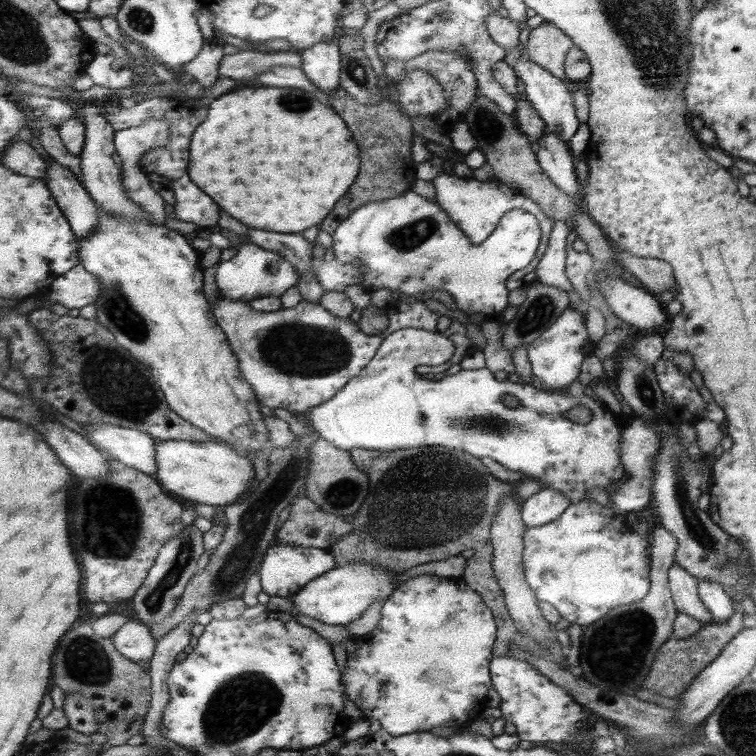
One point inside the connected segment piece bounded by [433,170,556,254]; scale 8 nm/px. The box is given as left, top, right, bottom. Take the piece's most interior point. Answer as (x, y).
(478, 207)

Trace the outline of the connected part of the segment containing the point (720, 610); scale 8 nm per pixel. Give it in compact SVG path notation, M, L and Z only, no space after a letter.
M697 579L698 597L712 613L712 621L723 623L734 613L732 596L725 591L723 584L710 579Z

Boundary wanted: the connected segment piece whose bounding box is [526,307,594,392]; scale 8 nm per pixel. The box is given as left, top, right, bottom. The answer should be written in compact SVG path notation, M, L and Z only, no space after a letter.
M568 307L556 320L556 325L551 330L548 330L544 337L526 348L530 360L533 362L535 376L546 383L552 390L556 388L558 392L562 392L562 388L572 384L578 378L580 364L582 364L586 354L590 356L594 344L590 344L588 332L586 332L584 326L580 313Z

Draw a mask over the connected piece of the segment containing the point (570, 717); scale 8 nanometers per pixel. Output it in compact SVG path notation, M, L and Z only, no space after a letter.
M495 655L492 659L492 676L494 686L502 698L502 717L516 724L521 740L528 740L538 746L561 748L562 744L568 744L572 735L588 729L590 725L594 726L590 716L584 718L584 708L531 662L509 655Z

